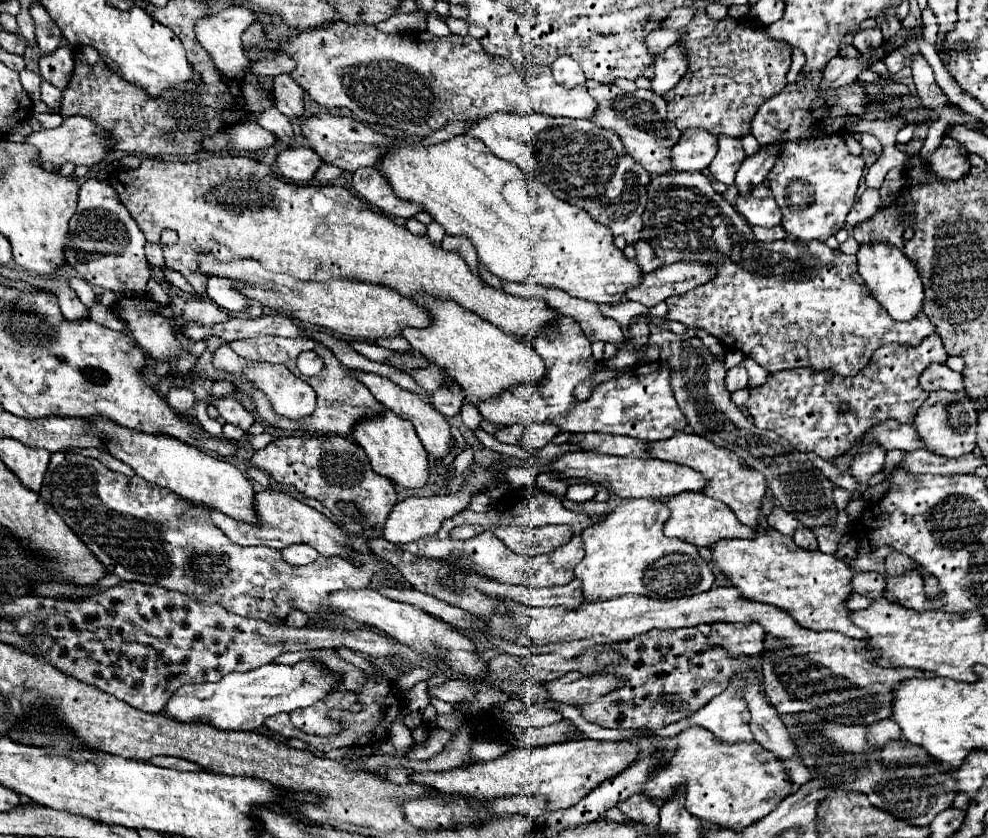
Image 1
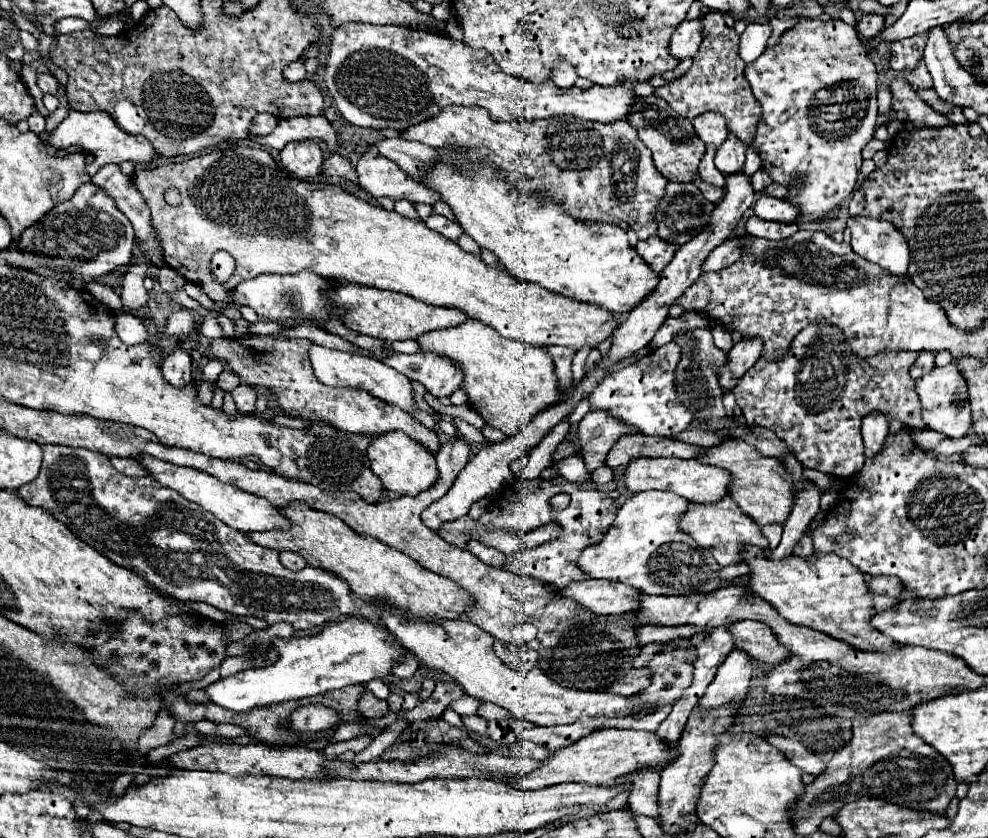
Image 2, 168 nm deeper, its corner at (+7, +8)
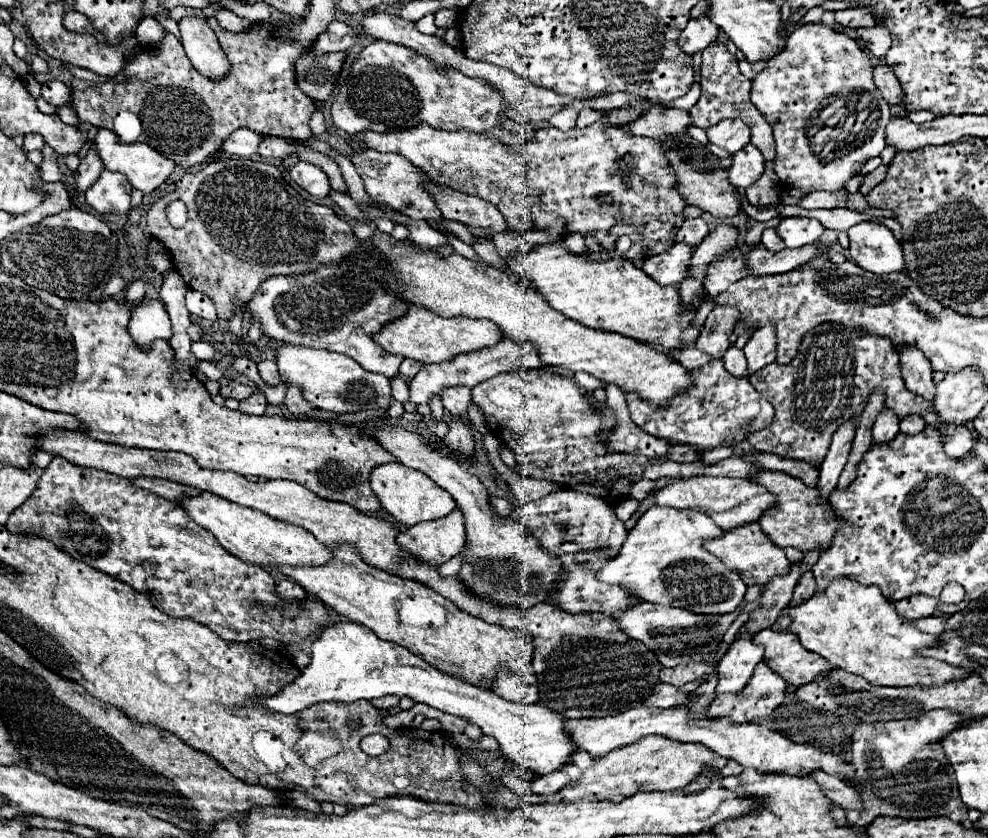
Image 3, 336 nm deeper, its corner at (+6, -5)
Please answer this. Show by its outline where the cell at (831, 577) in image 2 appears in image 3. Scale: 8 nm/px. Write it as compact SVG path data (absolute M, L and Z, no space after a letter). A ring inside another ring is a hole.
M839 576L835 578L825 590L817 590L811 598L803 600L797 606L789 606L785 610L791 618L791 626L787 632L795 632L803 644L803 648L817 652L823 656L833 668L843 668L845 672L853 672L869 680L871 684L879 686L923 686L929 684L943 684L947 680L955 680L959 676L967 676L969 672L963 668L955 668L947 662L933 660L933 658L921 658L917 656L919 648L927 648L937 642L933 634L923 634L917 628L911 626L909 620L903 620L895 608L891 608L891 600L885 600L885 596L875 586L865 586L855 578Z

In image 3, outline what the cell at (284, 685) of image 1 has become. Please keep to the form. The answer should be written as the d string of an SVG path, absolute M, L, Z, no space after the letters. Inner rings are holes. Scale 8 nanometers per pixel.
M339 622L335 626L329 626L321 632L321 636L313 642L311 648L311 662L299 672L299 676L287 684L281 692L273 694L273 696L257 696L253 698L255 704L261 704L273 712L283 712L283 714L297 714L313 704L319 702L355 702L355 700L373 700L379 696L387 696L387 694L395 694L395 696L409 696L415 702L423 702L427 706L433 706L441 712L447 714L455 714L465 718L471 724L477 724L485 734L493 736L501 750L505 752L507 758L515 760L519 766L533 770L535 774L547 774L557 770L561 764L569 762L569 754L577 748L569 736L565 734L561 716L549 708L541 708L537 704L519 704L519 702L509 702L503 700L501 696L497 696L491 690L483 690L479 686L467 684L465 680L457 678L457 676L449 676L445 672L439 672L437 668L433 668L431 664L427 664L425 660L421 660L419 656L415 656L413 652L407 652L407 648L389 642L389 640L381 640L377 638L369 628L357 624L357 622Z

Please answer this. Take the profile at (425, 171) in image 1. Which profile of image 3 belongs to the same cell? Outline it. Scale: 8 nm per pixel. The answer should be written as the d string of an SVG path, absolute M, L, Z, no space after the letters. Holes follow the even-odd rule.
M565 242L539 244L533 252L511 256L507 270L531 280L533 290L539 292L555 310L583 326L595 330L619 332L639 342L659 344L663 350L683 348L681 332L693 320L691 306L683 310L679 304L677 286L661 286L653 282L641 268L623 256L611 260L593 260L567 250Z

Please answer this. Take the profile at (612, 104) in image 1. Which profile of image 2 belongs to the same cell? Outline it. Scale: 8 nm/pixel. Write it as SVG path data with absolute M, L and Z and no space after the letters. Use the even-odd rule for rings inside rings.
M642 99L636 103L636 111L630 113L628 121L638 129L640 139L652 151L656 169L668 179L678 183L694 183L698 177L698 165L706 153L706 145L698 139L692 121L682 119L664 99Z

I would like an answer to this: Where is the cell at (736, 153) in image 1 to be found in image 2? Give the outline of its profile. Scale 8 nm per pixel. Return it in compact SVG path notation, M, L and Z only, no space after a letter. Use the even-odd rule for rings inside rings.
M728 135L728 139L716 151L716 167L724 175L740 171L746 159L746 149L748 149L748 143L742 143L736 135Z

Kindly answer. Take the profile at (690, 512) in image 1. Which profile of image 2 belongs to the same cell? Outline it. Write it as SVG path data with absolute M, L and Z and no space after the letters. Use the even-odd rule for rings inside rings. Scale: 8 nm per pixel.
M724 497L722 501L718 503L712 503L712 505L698 505L698 503L692 503L690 509L682 515L680 519L680 527L682 531L686 531L688 535L692 535L692 539L706 547L720 565L736 565L736 563L742 563L742 553L744 553L744 547L746 545L754 545L754 547L760 547L762 551L768 551L770 549L770 543L768 539L762 535L760 531L760 525L756 525L750 517L746 517L742 513L740 507L736 507L734 499L732 497Z

